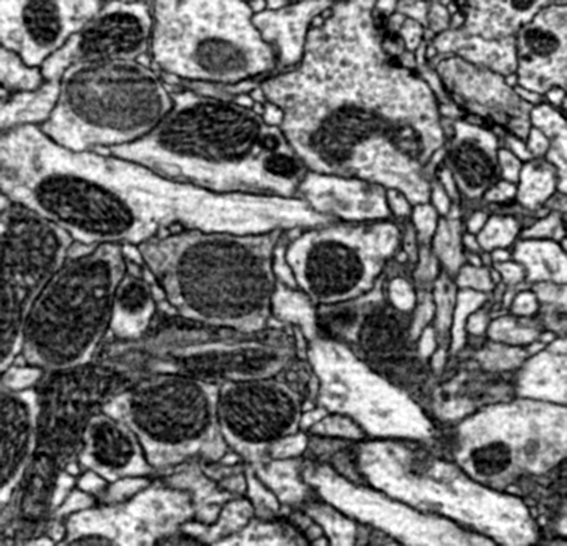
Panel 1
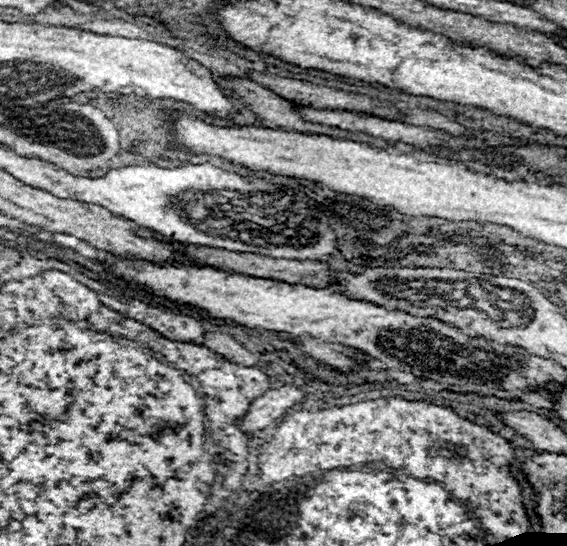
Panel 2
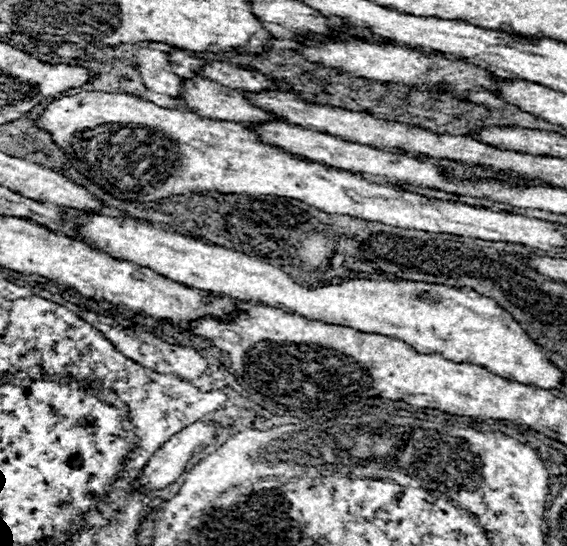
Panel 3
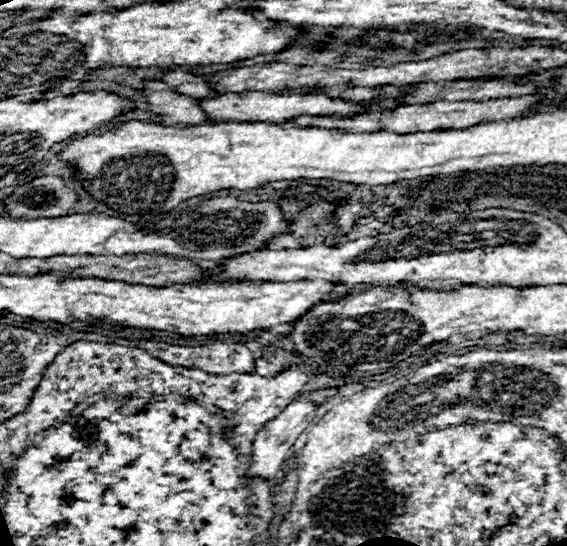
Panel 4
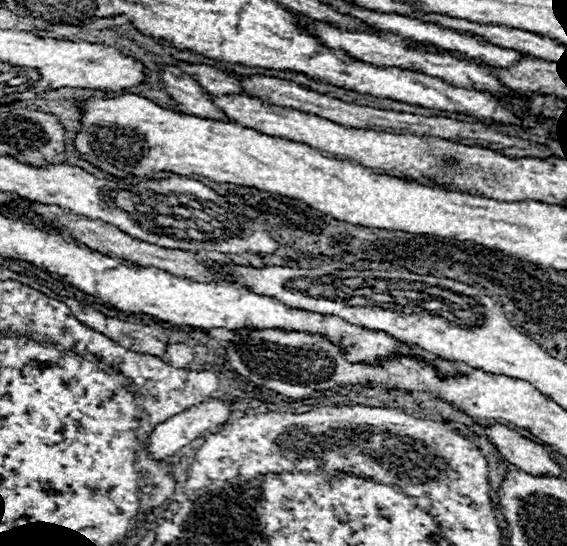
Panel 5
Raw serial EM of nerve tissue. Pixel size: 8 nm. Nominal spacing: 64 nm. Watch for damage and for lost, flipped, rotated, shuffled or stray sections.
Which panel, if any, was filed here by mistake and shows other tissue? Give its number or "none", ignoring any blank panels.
1

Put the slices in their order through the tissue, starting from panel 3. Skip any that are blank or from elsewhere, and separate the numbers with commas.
3, 4, 5, 2

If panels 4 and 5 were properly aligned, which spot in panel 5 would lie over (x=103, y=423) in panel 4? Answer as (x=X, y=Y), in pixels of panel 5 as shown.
(x=9, y=367)

